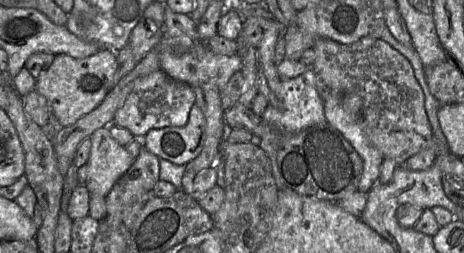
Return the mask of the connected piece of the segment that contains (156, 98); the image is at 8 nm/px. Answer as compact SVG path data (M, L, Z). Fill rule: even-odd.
M157 70L138 81L124 105L116 111L112 123L129 130L136 139L142 139L152 129L186 125L194 104L194 87Z

